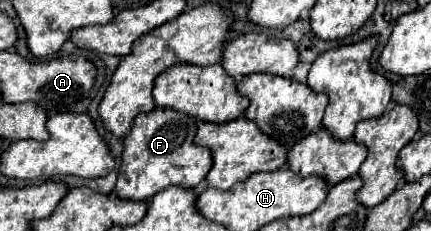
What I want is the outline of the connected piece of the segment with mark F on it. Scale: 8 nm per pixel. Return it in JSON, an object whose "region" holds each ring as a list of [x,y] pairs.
{"region":[[[158,107],[150,113],[138,115],[128,135],[124,137],[122,165],[114,193],[120,199],[148,201],[158,191],[164,191],[168,187],[196,189],[198,183],[202,183],[202,177],[206,177],[206,169],[210,169],[210,153],[194,145],[194,129],[194,117],[168,107]]]}

